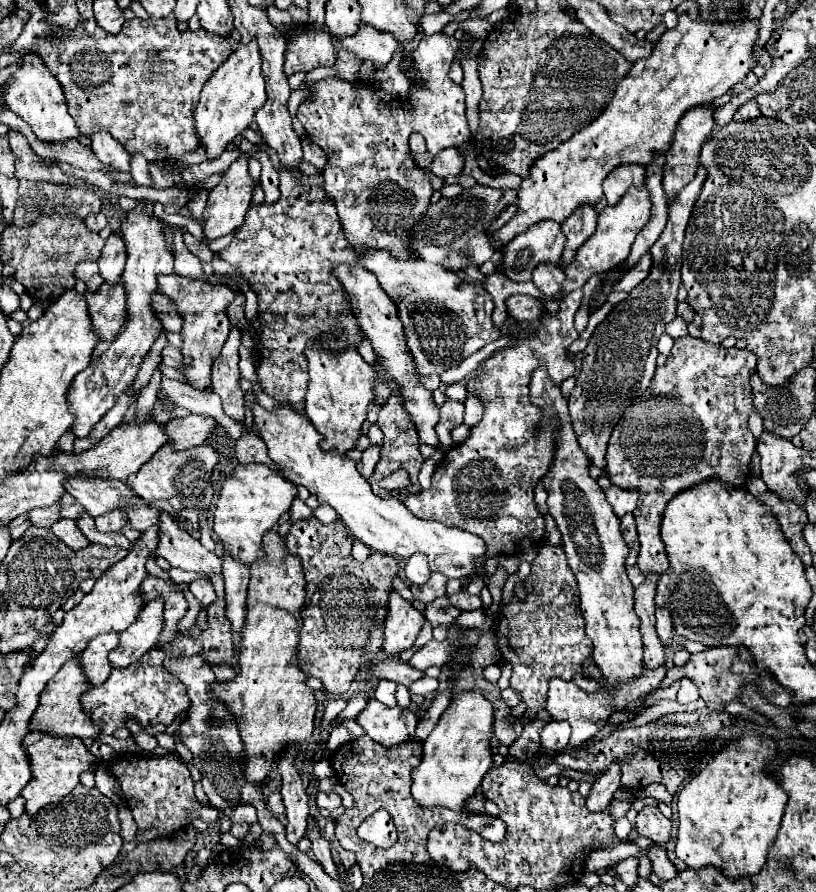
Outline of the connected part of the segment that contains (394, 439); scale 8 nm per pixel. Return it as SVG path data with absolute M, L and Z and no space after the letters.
M390 396L386 400L386 404L380 408L380 418L378 418L378 426L380 430L384 432L384 446L380 450L380 462L376 466L376 472L372 474L370 478L370 486L374 490L376 496L380 498L386 498L386 490L380 488L380 480L396 470L408 470L410 476L412 476L412 486L410 486L410 492L412 494L418 494L420 492L420 486L418 486L418 474L420 474L420 468L422 468L422 456L420 456L420 442L418 442L418 436L416 436L416 428L408 416L408 412L404 412L404 406L402 406L402 400L400 396Z

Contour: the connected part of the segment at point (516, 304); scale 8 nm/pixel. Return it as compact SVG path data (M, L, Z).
M510 296L506 298L506 308L514 320L538 320L544 306L532 296Z

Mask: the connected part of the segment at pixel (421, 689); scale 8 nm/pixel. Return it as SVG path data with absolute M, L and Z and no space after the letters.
M422 676L412 686L408 686L408 692L412 696L424 696L426 692L434 692L434 690L438 690L438 680L436 678L428 678L428 676Z

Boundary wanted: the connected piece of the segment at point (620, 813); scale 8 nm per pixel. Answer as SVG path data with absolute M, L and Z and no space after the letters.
M612 800L610 802L610 816L612 816L612 820L616 822L616 820L620 820L620 818L624 818L626 814L628 814L628 810L632 808L632 800Z

